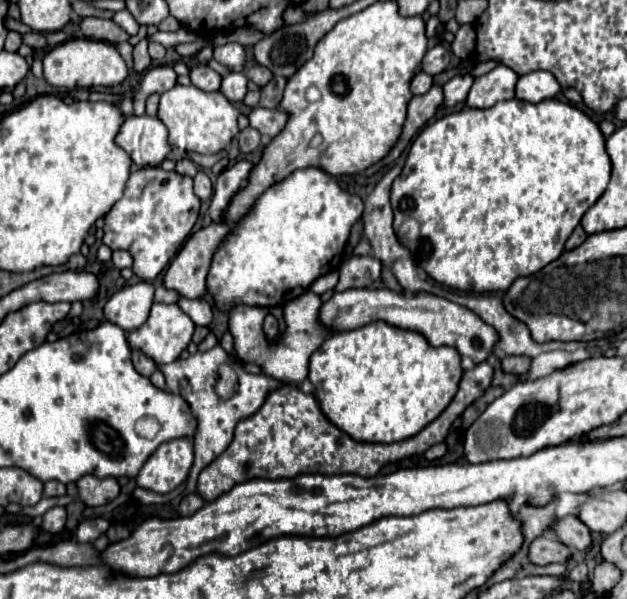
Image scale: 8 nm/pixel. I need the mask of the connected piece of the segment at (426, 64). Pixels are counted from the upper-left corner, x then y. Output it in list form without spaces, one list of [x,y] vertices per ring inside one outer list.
[[[438,44],[426,52],[426,56],[422,60],[422,70],[430,76],[436,76],[448,66],[448,62],[450,62],[450,52]]]

